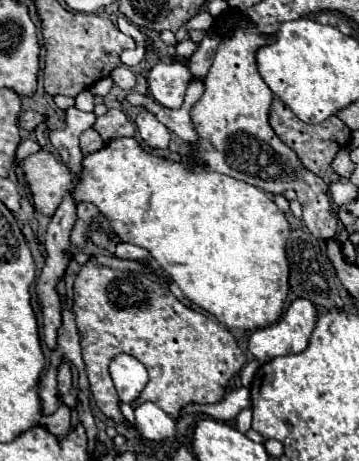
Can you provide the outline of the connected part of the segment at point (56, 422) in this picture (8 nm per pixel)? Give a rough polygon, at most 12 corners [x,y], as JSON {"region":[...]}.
{"region":[[58,401],[58,411],[44,415],[40,423],[56,437],[70,429],[70,409]]}

